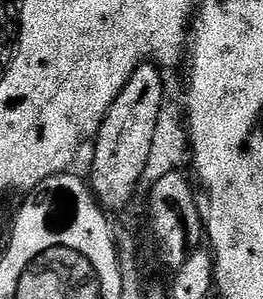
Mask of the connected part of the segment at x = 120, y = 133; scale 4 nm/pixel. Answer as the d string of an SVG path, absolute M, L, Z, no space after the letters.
M143 63L132 71L132 79L124 83L124 91L116 95L104 123L98 128L97 137L93 138L94 161L88 166L88 184L94 190L94 198L99 205L107 211L113 209L126 209L130 205L130 200L134 197L134 192L138 189L138 184L143 184L145 175L145 164L148 161L148 153L152 148L152 137L156 132L157 119L160 117L162 105L168 101L166 91L167 78L162 78L163 70L154 63Z

